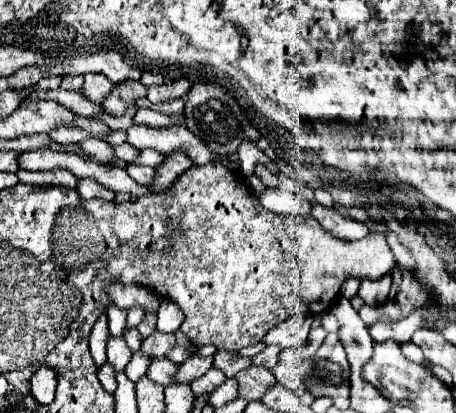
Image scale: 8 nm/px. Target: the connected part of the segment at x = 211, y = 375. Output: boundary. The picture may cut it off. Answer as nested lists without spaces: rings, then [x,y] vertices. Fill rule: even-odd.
[[[211,367],[205,375],[201,375],[201,377],[195,379],[195,381],[191,381],[189,387],[191,387],[191,391],[199,397],[199,395],[203,395],[203,393],[211,393],[213,389],[217,389],[217,387],[223,383],[223,379],[225,379],[225,375],[219,373],[219,369]]]

